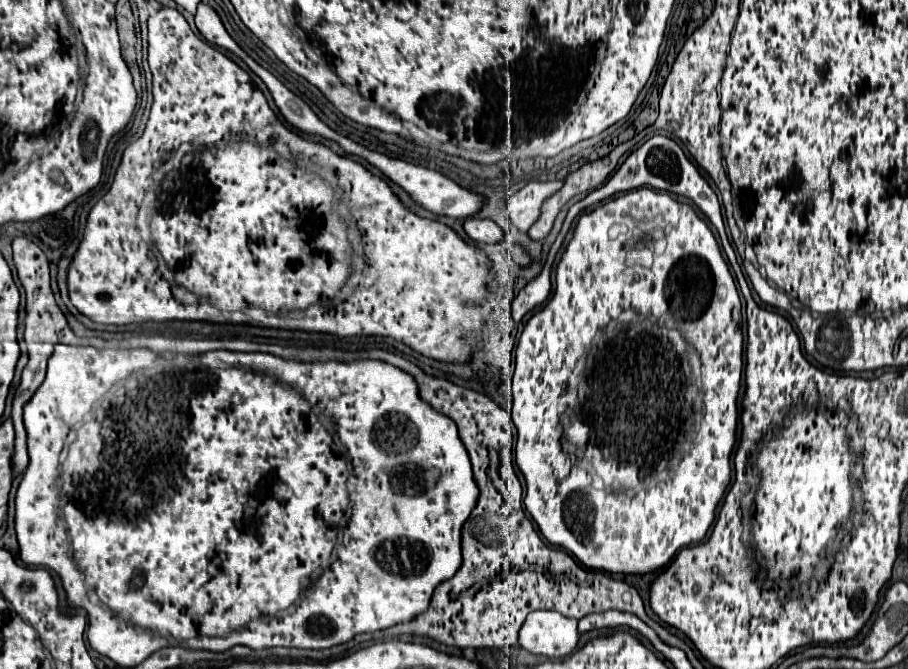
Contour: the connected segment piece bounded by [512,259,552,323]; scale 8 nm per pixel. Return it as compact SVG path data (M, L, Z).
M548 259L540 271L538 277L534 277L530 283L526 283L520 293L514 297L512 301L512 317L516 323L522 321L522 317L534 309L536 305L540 305L548 293L550 293L550 269L552 269L552 261Z

